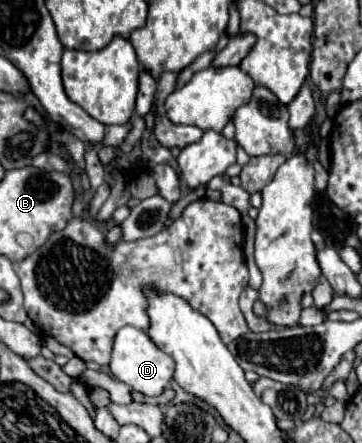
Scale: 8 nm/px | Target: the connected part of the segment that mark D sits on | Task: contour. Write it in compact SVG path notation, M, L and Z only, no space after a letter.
M125 326L117 332L109 366L117 380L129 384L133 390L145 396L159 396L165 390L165 386L169 384L169 380L173 378L173 370L175 370L173 358L165 354L163 350L159 350L155 342L147 336L147 332L133 328L133 326Z

